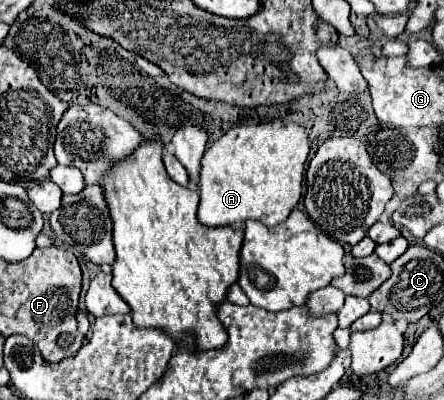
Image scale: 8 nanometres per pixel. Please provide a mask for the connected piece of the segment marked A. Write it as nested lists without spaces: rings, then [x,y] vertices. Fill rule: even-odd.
[[[289,121],[237,125],[219,137],[207,151],[205,143],[207,131],[201,125],[181,125],[171,139],[171,151],[181,165],[187,167],[191,183],[199,177],[201,201],[197,219],[203,225],[243,227],[247,219],[255,219],[267,227],[275,227],[289,217],[301,199],[303,171],[309,155],[309,137],[303,127]]]

